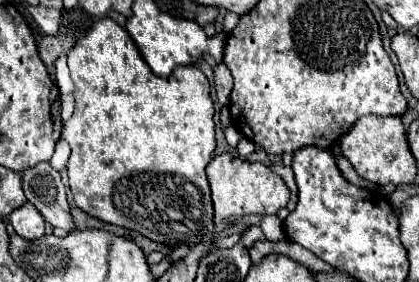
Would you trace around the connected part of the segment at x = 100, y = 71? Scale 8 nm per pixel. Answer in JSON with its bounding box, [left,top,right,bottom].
[63,17,215,247]

